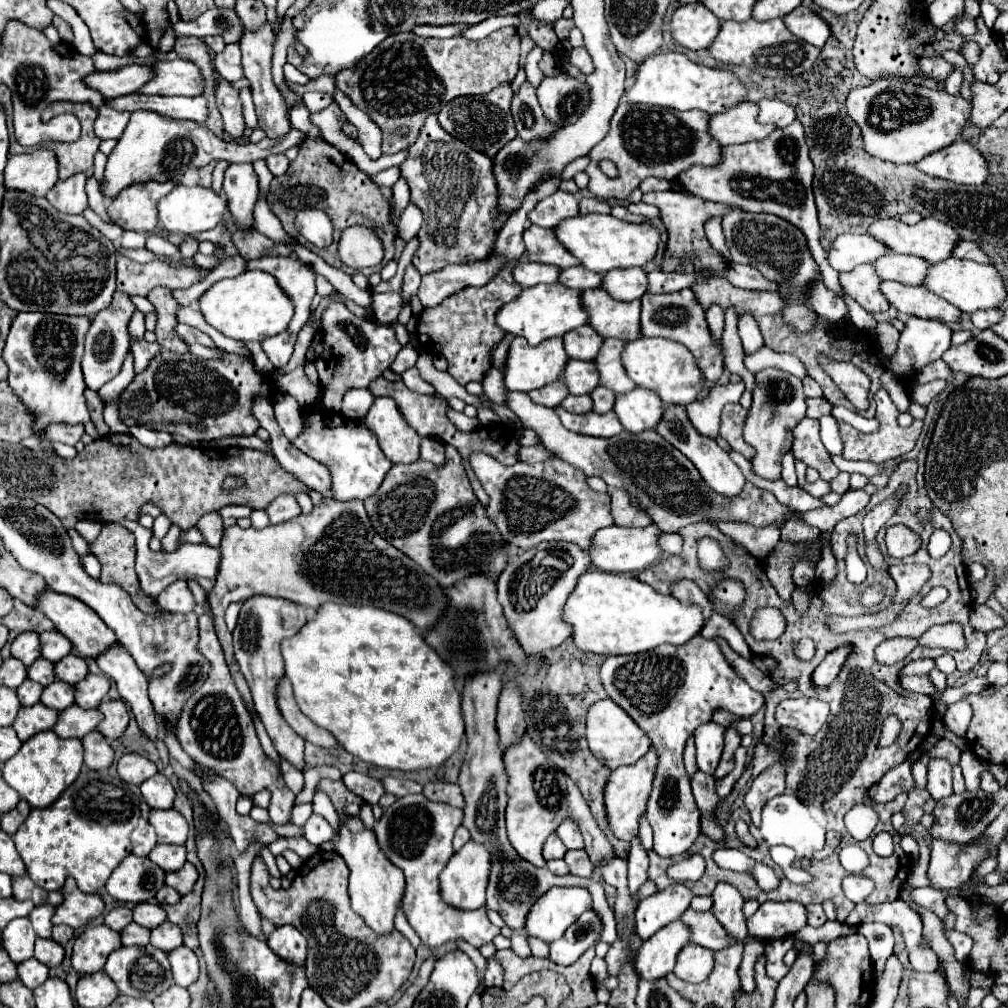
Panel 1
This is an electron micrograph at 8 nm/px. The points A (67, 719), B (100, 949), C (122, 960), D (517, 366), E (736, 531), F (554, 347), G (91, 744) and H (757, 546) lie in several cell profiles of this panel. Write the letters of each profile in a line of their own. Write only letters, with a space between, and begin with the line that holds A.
A
B
C
D F
E H
G

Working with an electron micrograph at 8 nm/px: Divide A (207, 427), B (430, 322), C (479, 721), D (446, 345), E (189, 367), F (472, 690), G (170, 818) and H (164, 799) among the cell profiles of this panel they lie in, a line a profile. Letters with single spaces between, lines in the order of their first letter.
A E
B D
C F
G
H

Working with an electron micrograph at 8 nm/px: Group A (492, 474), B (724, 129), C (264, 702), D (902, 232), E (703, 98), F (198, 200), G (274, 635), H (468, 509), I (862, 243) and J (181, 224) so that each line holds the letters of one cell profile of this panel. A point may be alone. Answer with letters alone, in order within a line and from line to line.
A
B
C G
D
E
F J
H
I

